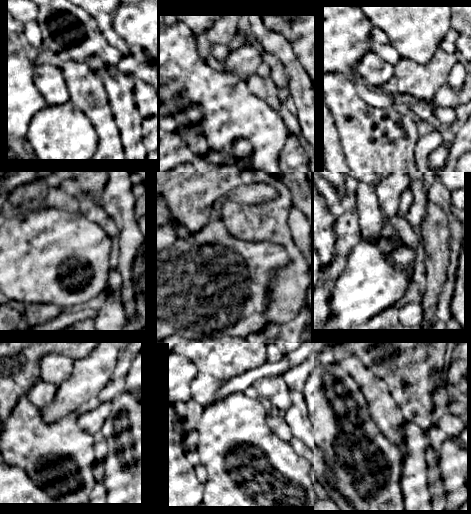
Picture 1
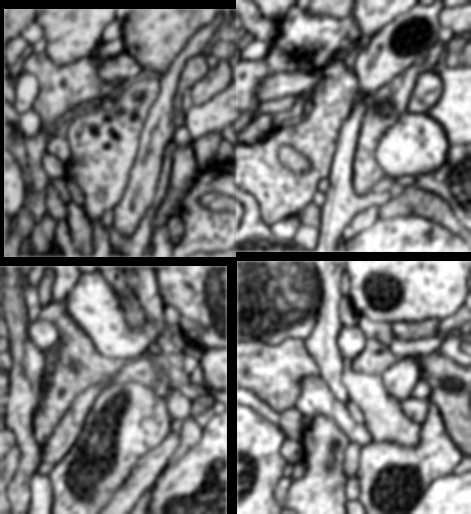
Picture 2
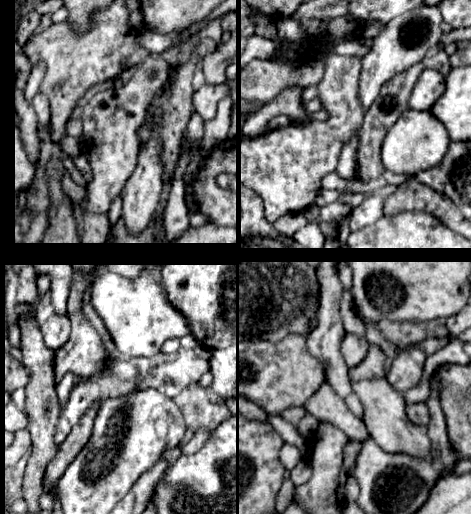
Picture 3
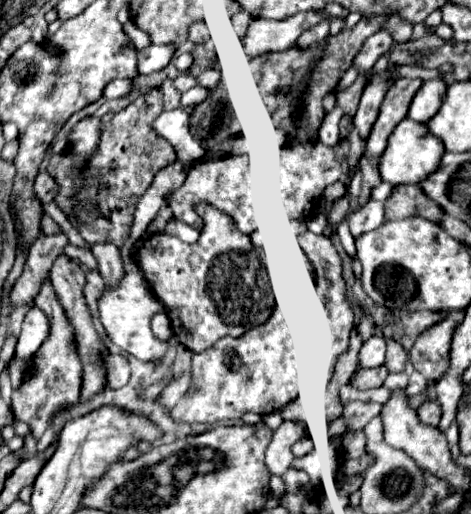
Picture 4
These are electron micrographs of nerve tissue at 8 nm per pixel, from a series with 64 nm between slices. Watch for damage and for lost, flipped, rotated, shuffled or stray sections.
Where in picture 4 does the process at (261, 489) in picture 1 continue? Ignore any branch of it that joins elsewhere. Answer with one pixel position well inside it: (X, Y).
(217, 474)

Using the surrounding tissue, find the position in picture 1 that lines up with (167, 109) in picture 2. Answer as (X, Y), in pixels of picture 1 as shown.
(309, 115)

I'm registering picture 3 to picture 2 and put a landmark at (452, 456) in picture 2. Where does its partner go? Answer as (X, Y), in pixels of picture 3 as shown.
(454, 457)

